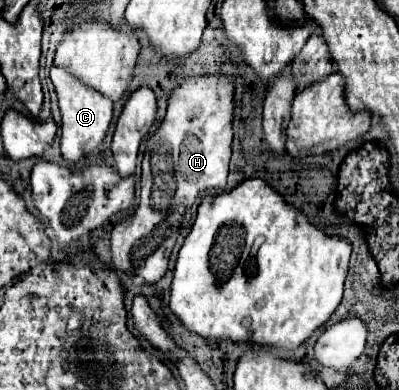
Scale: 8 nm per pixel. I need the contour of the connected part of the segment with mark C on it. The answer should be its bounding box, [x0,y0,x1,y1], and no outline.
[51,66,113,164]

